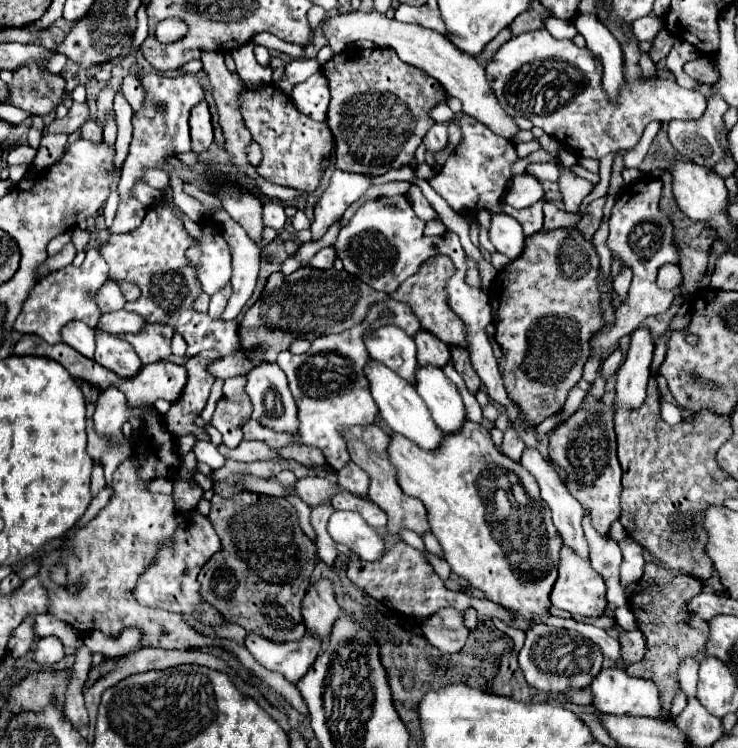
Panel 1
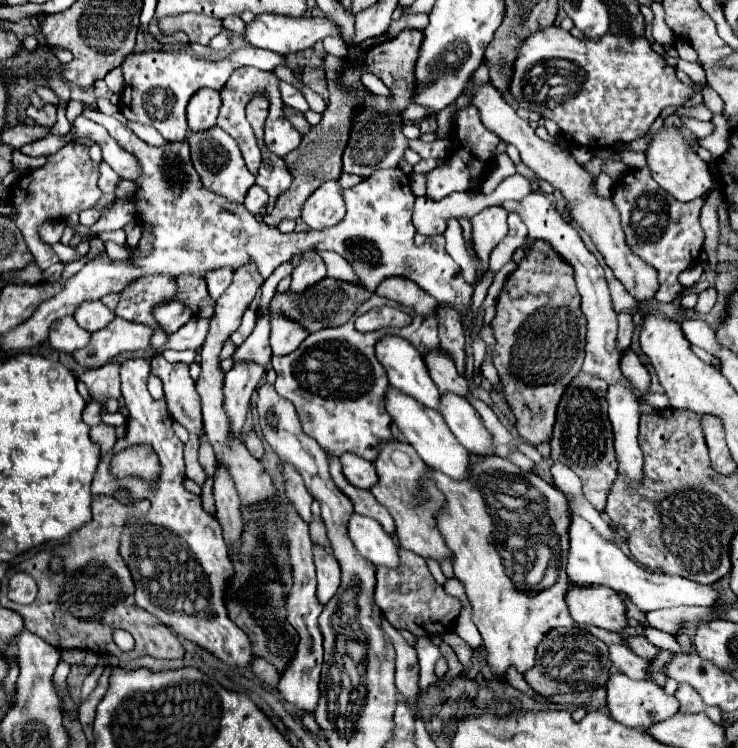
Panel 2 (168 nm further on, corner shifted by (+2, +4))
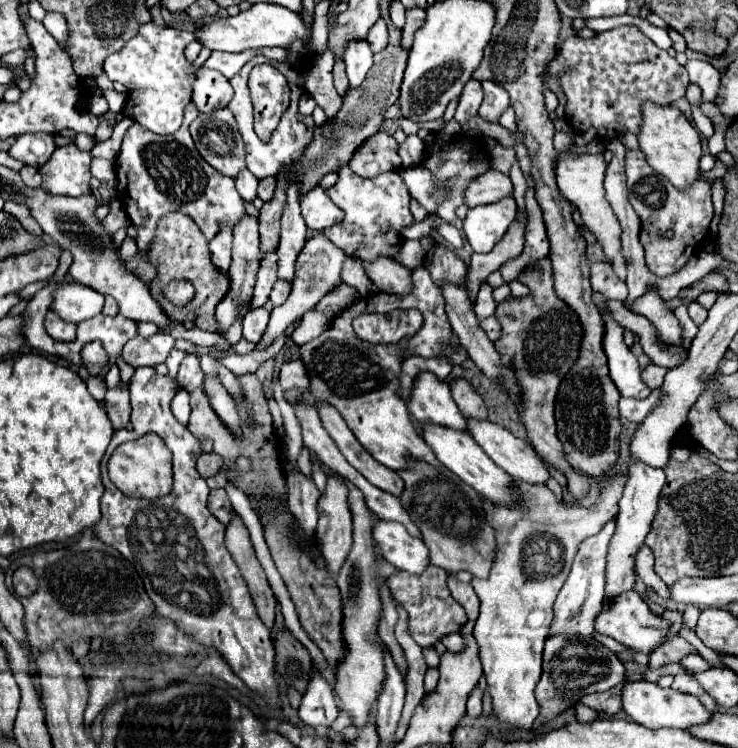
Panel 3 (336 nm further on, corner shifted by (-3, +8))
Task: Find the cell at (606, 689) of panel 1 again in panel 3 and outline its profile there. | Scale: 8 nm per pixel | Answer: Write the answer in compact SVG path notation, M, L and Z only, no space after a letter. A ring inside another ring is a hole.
M626 682L622 688L622 708L624 712L638 724L656 730L656 728L680 728L686 730L694 724L704 724L710 720L710 712L704 710L704 706L696 700L692 694L680 694L672 688L664 690L658 684L652 682Z

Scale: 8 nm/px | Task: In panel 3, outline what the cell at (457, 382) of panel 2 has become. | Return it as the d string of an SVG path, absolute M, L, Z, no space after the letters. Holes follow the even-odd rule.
M454 378L450 382L450 392L452 392L452 398L464 416L476 416L480 420L486 420L484 400L468 380Z

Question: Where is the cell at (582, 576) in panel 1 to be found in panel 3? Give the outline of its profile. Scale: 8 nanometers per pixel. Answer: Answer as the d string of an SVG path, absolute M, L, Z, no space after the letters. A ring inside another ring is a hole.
M632 590L632 592L624 592L620 596L614 596L612 600L608 600L608 604L604 604L600 614L596 616L594 628L600 634L612 636L614 640L622 642L624 646L630 646L630 648L636 648L636 650L642 650L644 654L648 654L654 646L658 646L666 640L668 622L662 616L652 614L650 608L646 606L646 602Z

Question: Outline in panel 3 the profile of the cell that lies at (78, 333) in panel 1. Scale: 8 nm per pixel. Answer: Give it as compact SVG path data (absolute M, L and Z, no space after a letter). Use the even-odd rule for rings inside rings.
M54 312L46 314L46 332L54 340L60 340L60 342L72 342L72 340L76 340L76 328L78 328L76 324L60 320L58 316L54 316Z

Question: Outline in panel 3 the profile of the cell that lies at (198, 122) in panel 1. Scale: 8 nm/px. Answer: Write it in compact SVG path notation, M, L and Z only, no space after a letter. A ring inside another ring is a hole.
M200 68L196 82L194 82L194 92L192 92L192 102L196 104L198 112L212 112L216 108L228 106L232 100L232 86L226 76L222 76L216 70Z

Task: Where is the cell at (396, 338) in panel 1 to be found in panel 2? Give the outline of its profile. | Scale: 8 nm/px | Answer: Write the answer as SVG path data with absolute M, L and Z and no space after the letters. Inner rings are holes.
M389 336L383 338L375 350L379 362L387 368L393 388L431 410L439 410L439 390L429 376L423 356L415 352L415 346L407 344L407 340L399 340L399 336Z

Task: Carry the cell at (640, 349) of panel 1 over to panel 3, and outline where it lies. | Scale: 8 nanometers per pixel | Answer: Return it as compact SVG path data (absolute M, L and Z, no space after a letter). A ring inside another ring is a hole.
M634 460L628 466L628 480L626 480L622 498L618 502L616 532L610 542L608 564L606 564L606 576L608 576L606 600L634 588L634 554L638 552L646 534L650 532L650 524L652 524L652 518L658 508L658 496L664 486L664 480L666 480L666 476L664 476L662 468L648 468L648 464L640 464L638 460Z

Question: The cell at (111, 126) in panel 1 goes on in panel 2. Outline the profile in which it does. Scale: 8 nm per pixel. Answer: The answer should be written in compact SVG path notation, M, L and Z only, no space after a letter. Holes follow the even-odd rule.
M103 160L99 165L100 177L98 180L98 186L104 194L114 194L121 181L119 175L117 175L111 167Z

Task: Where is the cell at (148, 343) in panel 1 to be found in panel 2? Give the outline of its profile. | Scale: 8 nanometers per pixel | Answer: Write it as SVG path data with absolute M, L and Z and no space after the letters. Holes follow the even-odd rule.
M115 316L107 328L91 334L91 340L85 348L75 350L75 360L95 360L95 366L105 366L113 358L121 356L123 352L137 352L147 350L151 340L153 328L139 322L129 322Z

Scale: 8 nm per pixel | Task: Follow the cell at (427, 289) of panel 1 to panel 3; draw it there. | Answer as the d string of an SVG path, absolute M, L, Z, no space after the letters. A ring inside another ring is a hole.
M378 258L374 262L364 262L368 278L378 286L380 292L388 294L408 294L412 292L412 270L390 258Z

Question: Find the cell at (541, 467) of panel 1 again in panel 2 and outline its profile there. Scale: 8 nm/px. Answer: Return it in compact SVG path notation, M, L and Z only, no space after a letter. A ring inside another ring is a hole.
M573 516L571 522L571 550L567 562L569 582L573 586L609 586L615 592L627 594L633 604L639 606L643 612L659 610L659 608L673 608L673 606L715 606L719 592L713 586L703 586L683 576L663 576L661 572L651 572L631 558L627 558L619 546L601 538L597 530L583 518Z

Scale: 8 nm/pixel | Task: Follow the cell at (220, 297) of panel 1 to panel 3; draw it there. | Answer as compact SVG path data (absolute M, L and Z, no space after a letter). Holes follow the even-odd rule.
M224 228L224 230L210 242L210 260L212 260L212 264L214 264L222 274L228 274L228 268L230 268L230 264L232 264L230 250L232 250L232 230Z

